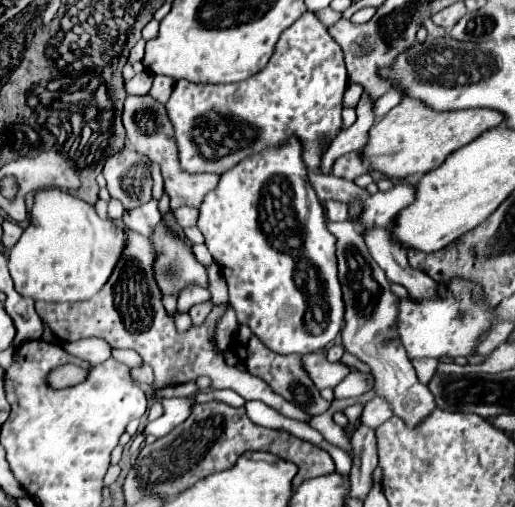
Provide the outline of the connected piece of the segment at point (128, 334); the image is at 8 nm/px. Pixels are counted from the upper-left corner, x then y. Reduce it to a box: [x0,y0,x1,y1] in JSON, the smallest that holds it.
[36,221,310,421]

